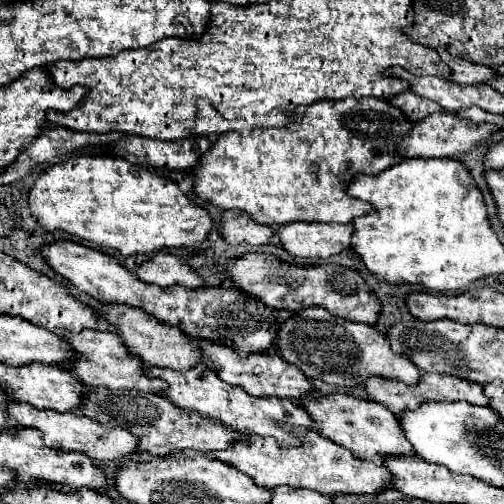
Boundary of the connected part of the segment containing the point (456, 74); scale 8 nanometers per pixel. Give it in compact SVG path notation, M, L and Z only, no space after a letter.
M439 50L443 62L447 62L447 66L451 66L451 82L457 84L487 84L491 80L495 80L499 76L499 72L491 66L485 64L475 64L469 60L455 60L451 58L451 54Z

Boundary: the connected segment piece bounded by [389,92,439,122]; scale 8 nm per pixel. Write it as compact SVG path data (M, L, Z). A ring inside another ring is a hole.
M401 92L401 96L391 98L389 102L393 106L401 108L403 114L413 122L423 120L425 116L431 116L433 112L439 112L439 104L435 104L433 100L427 100L423 96L417 96L415 92Z

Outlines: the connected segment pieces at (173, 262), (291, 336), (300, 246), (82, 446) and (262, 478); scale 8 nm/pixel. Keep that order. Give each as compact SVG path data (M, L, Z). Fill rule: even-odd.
M155 254L151 260L137 266L135 276L145 284L155 284L161 288L183 286L183 288L199 288L203 280L177 256L173 254Z
M309 306L299 312L293 312L293 316L279 326L273 346L283 360L303 370L307 378L323 380L341 388L361 386L361 382L369 374L393 378L403 384L415 384L415 380L419 380L421 376L421 372L415 368L415 364L411 364L411 360L407 360L407 356L391 352L391 346L387 344L385 336L373 326L343 320L321 306Z
M293 222L277 228L285 250L295 258L329 258L351 248L351 224L305 224Z
M9 402L7 404L7 416L13 418L23 428L39 430L43 434L45 444L51 448L75 450L75 452L87 454L89 458L97 458L97 460L115 460L115 458L127 456L131 452L135 452L137 442L139 442L137 436L133 436L125 428L105 430L95 420L83 416L81 412L51 412L51 410L39 410L35 406L23 404L23 402Z
M283 424L285 432L295 436L301 446L297 448L283 448L277 444L275 438L263 436L247 436L247 440L233 442L227 450L213 452L213 456L221 462L235 466L237 470L245 472L255 480L261 488L275 488L275 486L293 486L293 488L307 488L321 494L375 494L391 486L391 476L385 466L377 466L373 462L365 462L355 458L347 448L335 444L329 438L319 436L311 428L295 428L291 424Z

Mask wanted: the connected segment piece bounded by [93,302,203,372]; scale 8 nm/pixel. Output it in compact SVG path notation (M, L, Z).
M99 302L97 306L93 306L93 312L97 318L103 318L105 322L109 322L115 328L115 334L127 346L127 350L133 356L141 358L147 366L161 366L161 368L173 368L177 372L187 372L187 368L193 368L195 364L203 362L199 348L195 348L195 344L185 336L185 332L181 332L175 326L157 322L153 316L149 316L137 308L131 308L125 304Z

